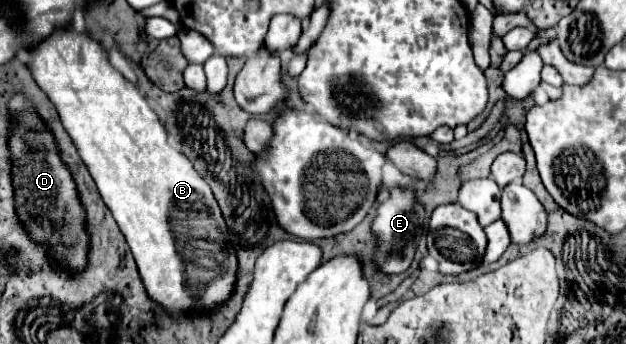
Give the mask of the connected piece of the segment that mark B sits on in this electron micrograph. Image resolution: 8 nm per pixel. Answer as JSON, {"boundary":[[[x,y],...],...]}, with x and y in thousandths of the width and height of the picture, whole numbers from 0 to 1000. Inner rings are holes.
{"boundary":[[[117,78],[88,84],[85,102],[62,119],[53,142],[43,142],[43,154],[50,166],[43,183],[46,206],[88,305],[97,358],[155,532],[168,596],[200,683],[235,852],[276,916],[302,910],[312,892],[340,904],[372,846],[379,747],[366,712],[359,642],[334,538],[308,491],[305,468],[270,422],[267,381],[238,311],[232,276],[177,189],[174,154],[139,90],[123,96]]]}

